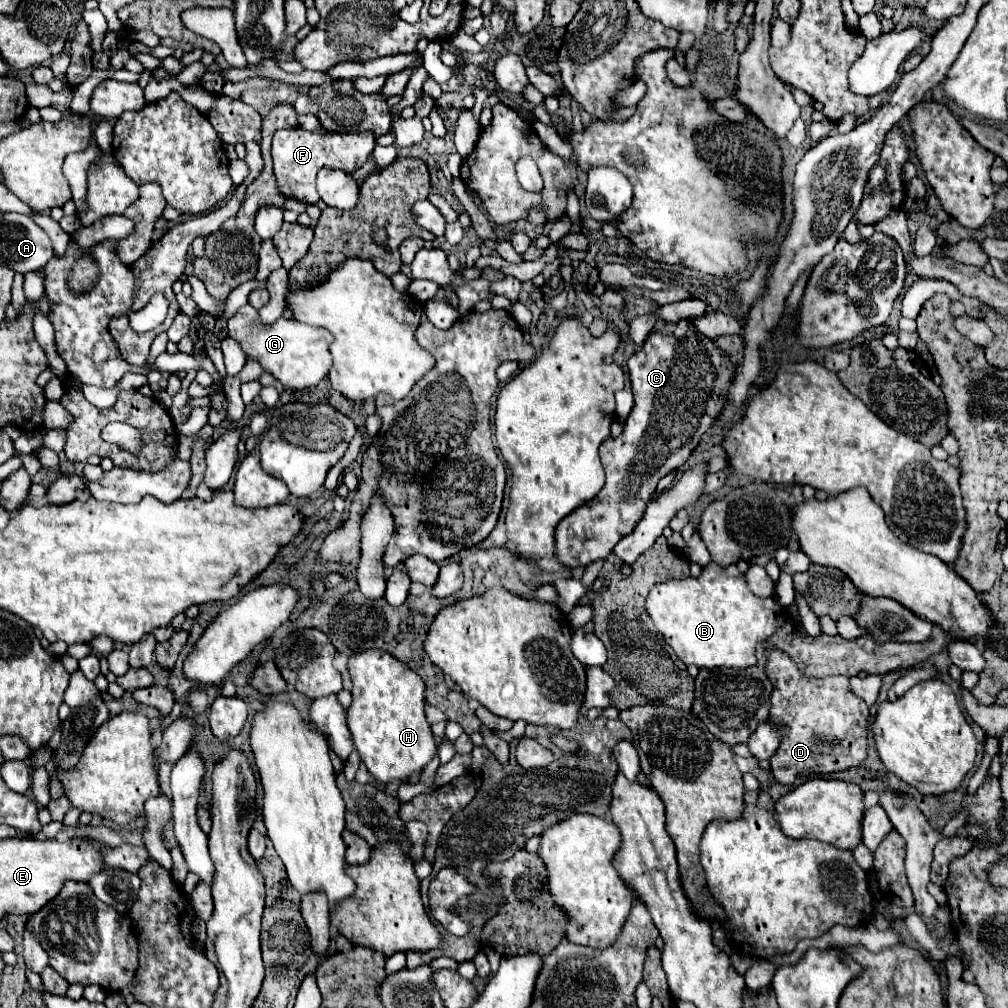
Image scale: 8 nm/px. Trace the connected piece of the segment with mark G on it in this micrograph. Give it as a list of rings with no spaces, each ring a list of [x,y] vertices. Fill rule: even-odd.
[[[250,304],[242,306],[236,316],[228,320],[228,336],[240,344],[246,358],[260,362],[260,366],[286,388],[302,390],[320,384],[332,366],[328,350],[332,344],[332,334],[324,328],[308,326],[292,318],[278,318],[274,324],[262,324],[258,312],[252,312],[250,308]]]

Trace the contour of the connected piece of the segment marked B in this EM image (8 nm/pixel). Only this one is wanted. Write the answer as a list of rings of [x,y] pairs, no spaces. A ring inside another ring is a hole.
[[[712,562],[698,578],[656,584],[646,598],[646,610],[676,656],[686,666],[696,664],[698,668],[756,664],[756,644],[770,638],[784,620],[784,610],[772,598],[758,598],[748,590],[746,578],[736,566],[720,568]]]

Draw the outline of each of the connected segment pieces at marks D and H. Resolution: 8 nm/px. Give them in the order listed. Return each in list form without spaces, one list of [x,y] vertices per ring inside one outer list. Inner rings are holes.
[[[768,646],[766,674],[772,682],[770,722],[780,728],[780,746],[770,758],[772,778],[782,786],[808,774],[830,774],[860,766],[866,758],[868,706],[852,694],[846,676],[808,678],[778,648]]]
[[[368,650],[348,660],[352,704],[346,710],[354,746],[378,782],[418,776],[436,754],[436,740],[424,716],[424,680],[388,652]]]

